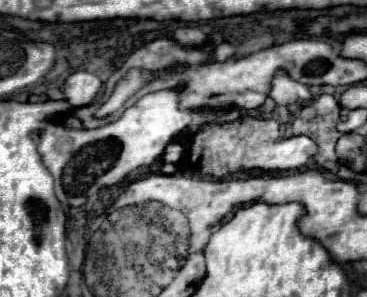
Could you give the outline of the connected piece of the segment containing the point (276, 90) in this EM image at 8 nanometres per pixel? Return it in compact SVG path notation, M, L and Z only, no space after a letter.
M277 70L271 80L271 94L277 104L291 104L299 100L309 100L311 92L305 84L293 80L285 70Z

